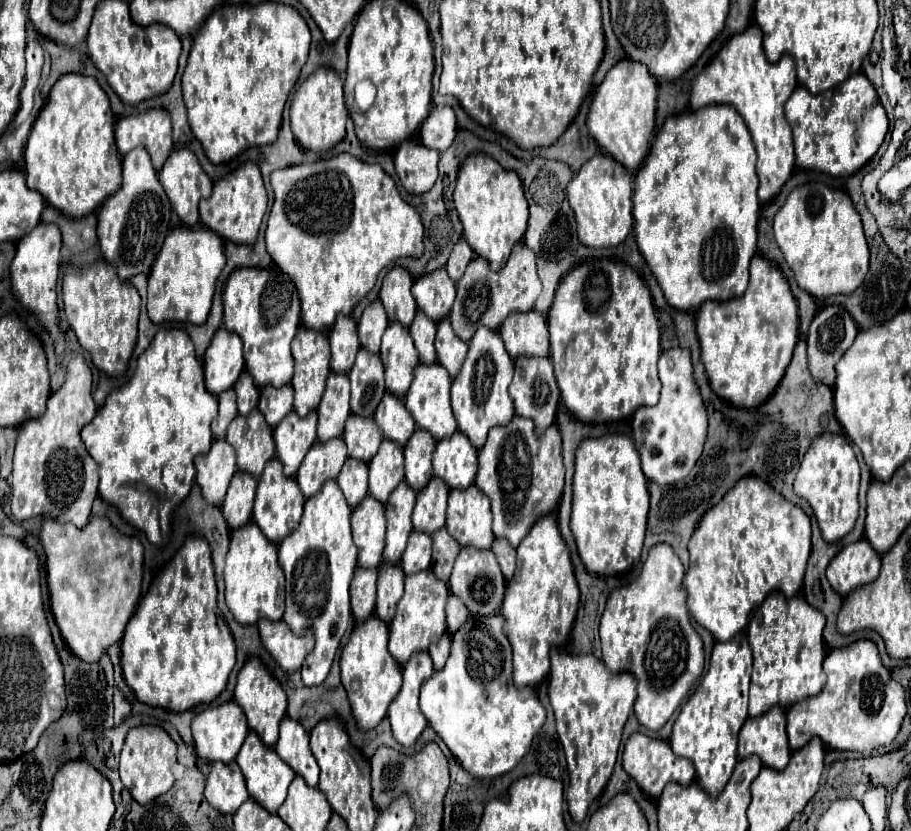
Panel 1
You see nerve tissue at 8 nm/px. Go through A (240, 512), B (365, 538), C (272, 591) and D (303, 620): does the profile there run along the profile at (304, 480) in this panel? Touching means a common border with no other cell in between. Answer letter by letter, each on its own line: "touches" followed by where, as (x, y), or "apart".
A: apart
B: apart
C: apart
D: touches (321, 488)

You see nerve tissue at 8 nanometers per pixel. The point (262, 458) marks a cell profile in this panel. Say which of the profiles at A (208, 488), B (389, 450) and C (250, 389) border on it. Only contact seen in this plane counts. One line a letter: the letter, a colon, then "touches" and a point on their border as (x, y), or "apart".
A: touches (233, 450)
B: apart
C: touches (248, 414)

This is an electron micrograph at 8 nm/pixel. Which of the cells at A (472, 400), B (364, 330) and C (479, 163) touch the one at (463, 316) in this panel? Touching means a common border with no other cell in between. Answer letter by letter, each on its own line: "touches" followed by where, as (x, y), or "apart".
A: touches (480, 326)
B: apart
C: touches (505, 263)

